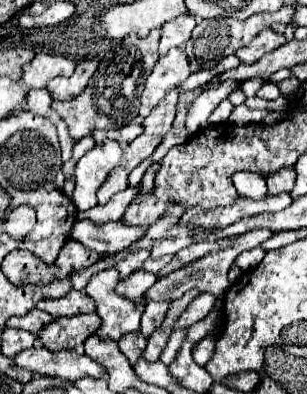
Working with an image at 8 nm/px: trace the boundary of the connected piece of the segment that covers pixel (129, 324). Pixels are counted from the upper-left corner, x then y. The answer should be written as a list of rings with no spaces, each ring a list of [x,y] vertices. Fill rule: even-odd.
[[[107,269],[89,281],[85,291],[97,303],[97,315],[103,319],[99,337],[119,341],[127,333],[137,333],[141,329],[143,305],[135,305],[115,293],[115,283],[119,281],[117,269]]]

